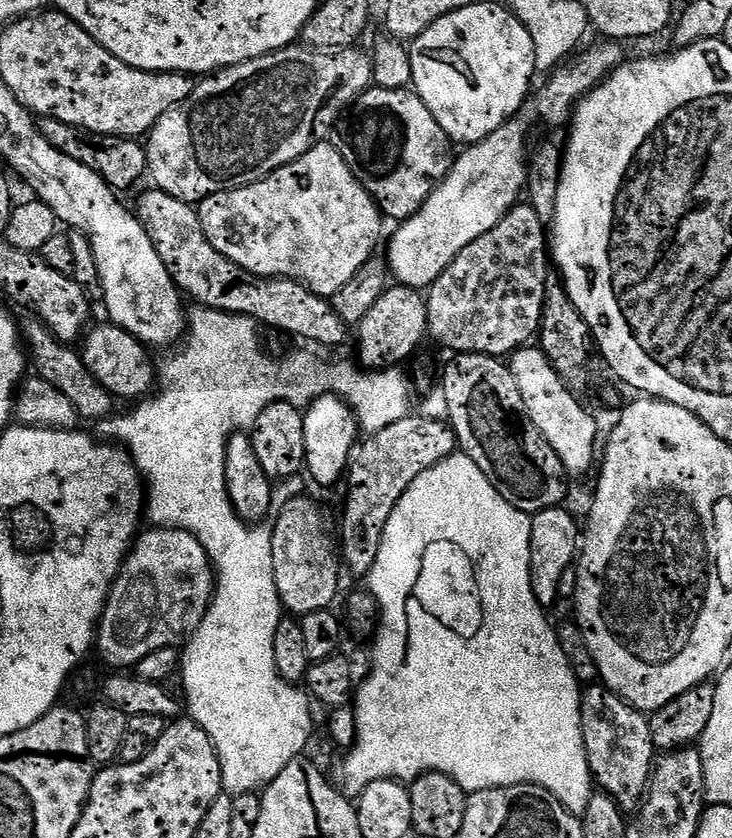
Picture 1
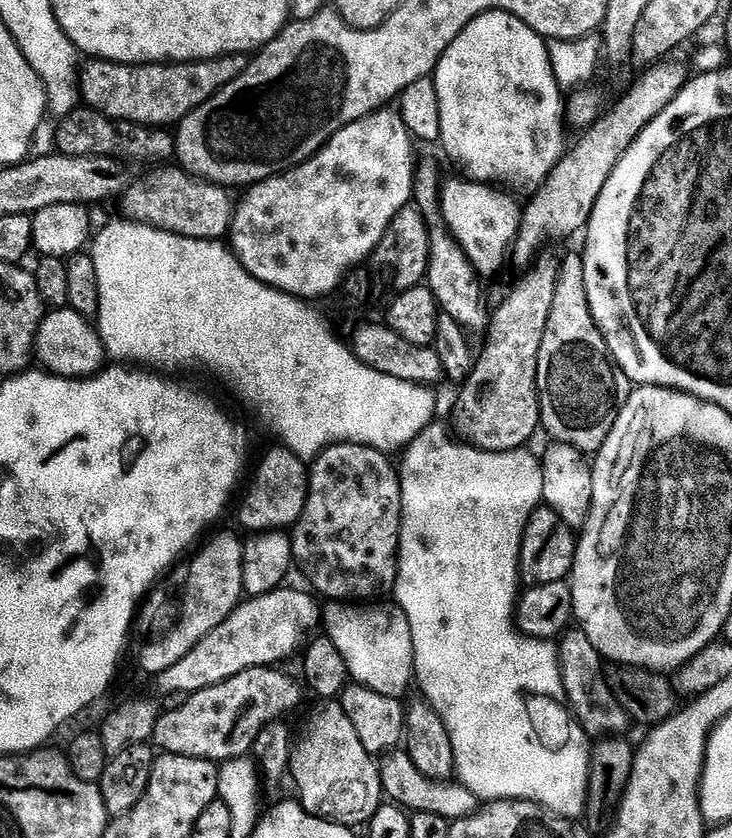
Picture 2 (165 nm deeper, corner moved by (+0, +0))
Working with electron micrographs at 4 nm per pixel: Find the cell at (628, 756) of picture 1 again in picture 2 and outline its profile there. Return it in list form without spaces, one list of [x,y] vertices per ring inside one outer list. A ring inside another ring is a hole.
[[[568,630],[558,640],[560,673],[564,683],[564,698],[576,721],[592,738],[620,738],[630,727],[626,710],[614,698],[610,686],[604,680],[605,665],[598,649],[579,630]]]

